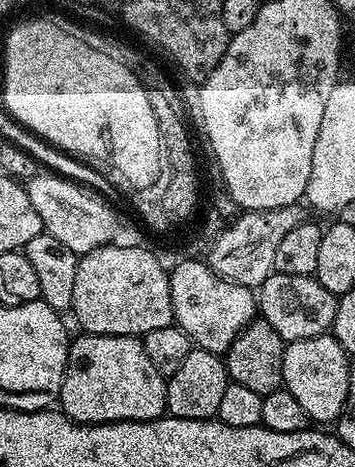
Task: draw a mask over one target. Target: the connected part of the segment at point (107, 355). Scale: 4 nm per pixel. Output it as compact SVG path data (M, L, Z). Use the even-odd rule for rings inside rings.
M81 333L70 342L59 410L77 423L151 421L166 414L166 376L151 365L140 338L131 335Z

